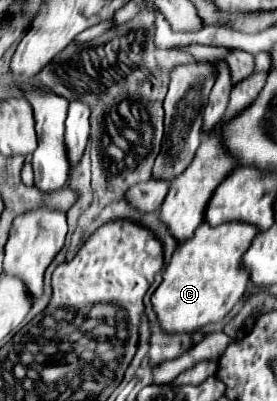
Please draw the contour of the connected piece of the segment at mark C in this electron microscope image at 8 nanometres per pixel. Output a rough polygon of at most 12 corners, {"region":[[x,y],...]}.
{"region":[[201,224],[151,298],[165,334],[221,322],[257,228]]}

